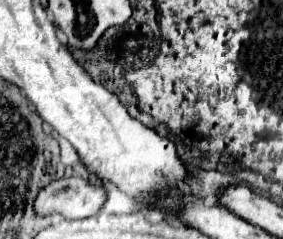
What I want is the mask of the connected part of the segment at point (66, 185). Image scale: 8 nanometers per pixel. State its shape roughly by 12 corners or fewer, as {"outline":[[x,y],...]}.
{"outline":[[82,178],[40,190],[36,216],[94,216],[106,194]]}

